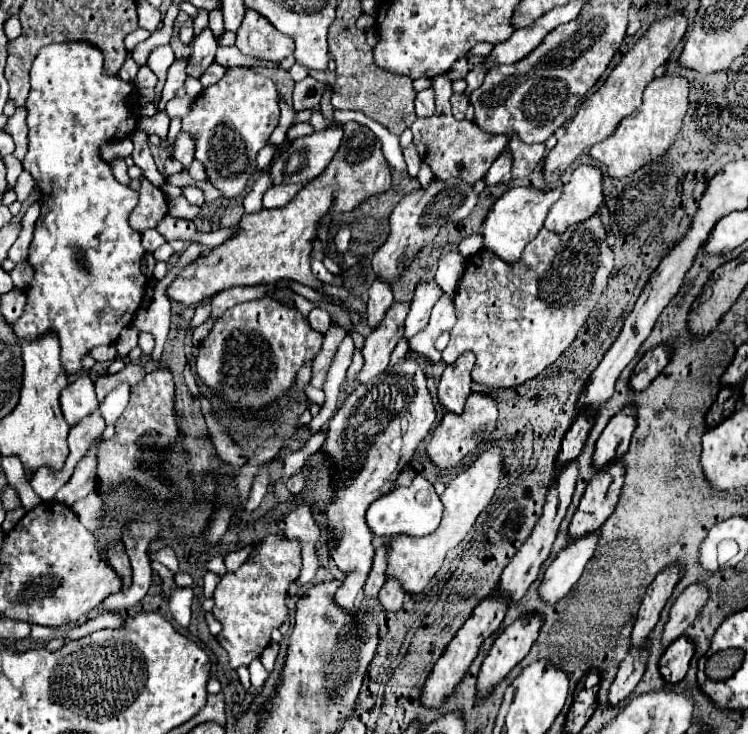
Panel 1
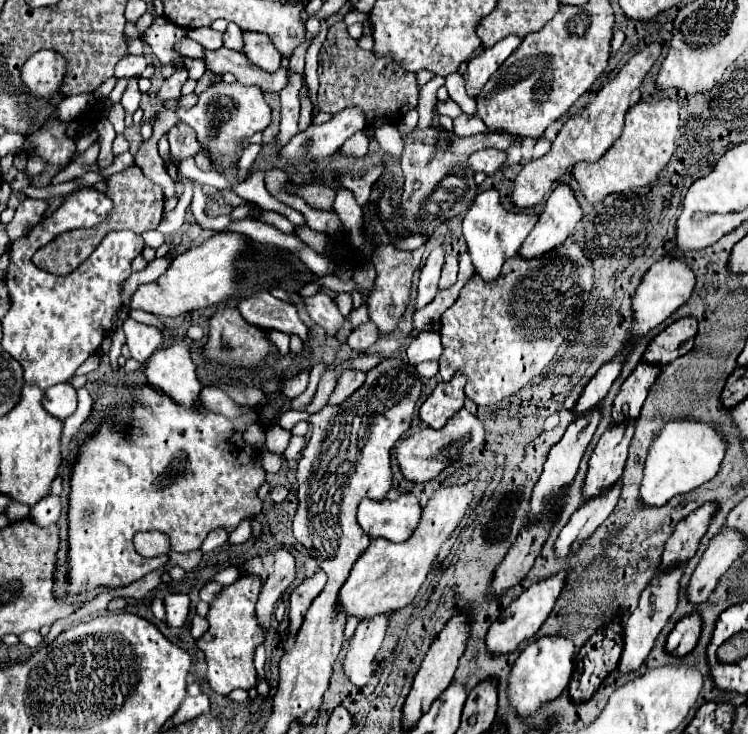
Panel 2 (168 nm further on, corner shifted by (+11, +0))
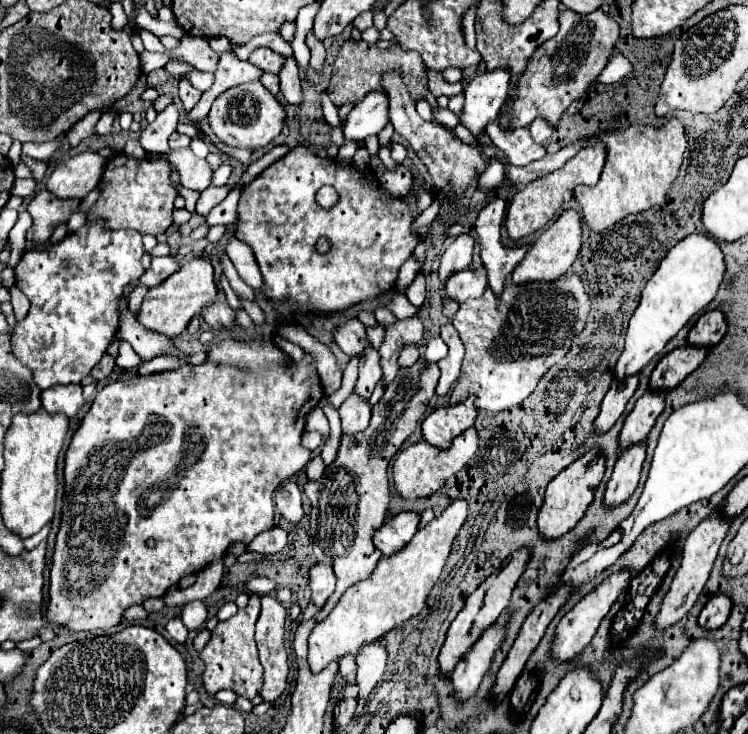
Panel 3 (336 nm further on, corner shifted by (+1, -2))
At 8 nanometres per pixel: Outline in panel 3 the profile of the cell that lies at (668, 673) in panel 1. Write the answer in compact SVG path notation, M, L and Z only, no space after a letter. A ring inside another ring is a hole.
M716 595L700 611L698 625L702 629L716 631L718 627L722 627L726 623L726 619L730 615L730 609L732 609L732 599L728 595Z

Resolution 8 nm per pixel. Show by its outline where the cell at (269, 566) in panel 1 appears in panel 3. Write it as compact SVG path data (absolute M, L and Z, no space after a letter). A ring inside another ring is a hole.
M252 595L244 609L226 621L220 621L212 631L212 639L200 651L202 661L206 663L202 681L210 695L216 695L222 689L232 689L240 697L254 699L258 697L258 689L262 687L262 665L258 661L256 641L254 641L254 625L260 615L260 595Z

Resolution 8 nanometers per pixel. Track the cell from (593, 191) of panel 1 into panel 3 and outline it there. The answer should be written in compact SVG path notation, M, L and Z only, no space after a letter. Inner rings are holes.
M566 209L558 219L554 219L552 225L544 229L544 233L538 237L538 241L530 247L526 257L518 263L518 267L512 273L514 283L528 283L528 281L554 281L568 273L574 259L578 257L582 247L582 217L574 209Z

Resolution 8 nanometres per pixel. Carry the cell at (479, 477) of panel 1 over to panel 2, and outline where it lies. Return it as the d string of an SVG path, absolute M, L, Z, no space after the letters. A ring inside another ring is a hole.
M460 485L440 487L430 497L428 505L424 507L420 523L408 541L404 541L404 543L392 543L386 539L372 541L368 551L364 551L364 555L360 555L360 559L354 563L350 577L346 579L346 583L340 589L338 601L336 601L338 609L364 621L364 619L372 619L374 615L390 615L390 613L402 609L406 599L412 603L412 599L416 597L420 585L424 583L424 579L430 571L432 561L438 555L440 545L458 527L458 523L464 517L464 511L472 503L472 499L474 499L474 495Z

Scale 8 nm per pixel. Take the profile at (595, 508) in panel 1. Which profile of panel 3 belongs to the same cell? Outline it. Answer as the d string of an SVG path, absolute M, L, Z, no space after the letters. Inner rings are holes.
M646 391L636 401L620 433L620 451L626 451L626 445L638 445L638 441L646 441L656 417L664 409L664 397L664 391Z

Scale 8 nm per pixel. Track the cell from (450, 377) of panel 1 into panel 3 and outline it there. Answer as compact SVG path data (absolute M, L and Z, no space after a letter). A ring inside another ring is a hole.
M468 397L466 401L458 405L448 405L434 409L422 423L424 439L430 445L436 445L440 449L448 449L450 441L474 425L476 419L476 405L474 397Z

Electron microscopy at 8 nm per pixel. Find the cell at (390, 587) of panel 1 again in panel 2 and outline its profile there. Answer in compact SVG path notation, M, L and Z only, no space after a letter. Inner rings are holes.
M388 617L366 619L360 623L350 639L350 647L344 659L344 673L356 687L368 685L374 673L376 653L384 641Z

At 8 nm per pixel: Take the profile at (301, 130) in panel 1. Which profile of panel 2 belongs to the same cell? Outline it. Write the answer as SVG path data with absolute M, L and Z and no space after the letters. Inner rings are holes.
M303 80L303 87L300 89L300 129L306 129L312 123L312 103L308 99L307 83Z

